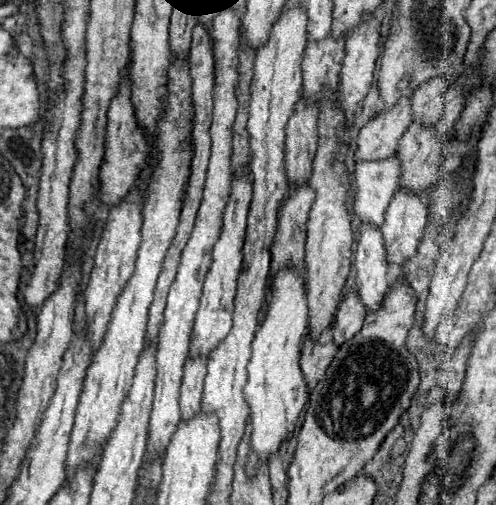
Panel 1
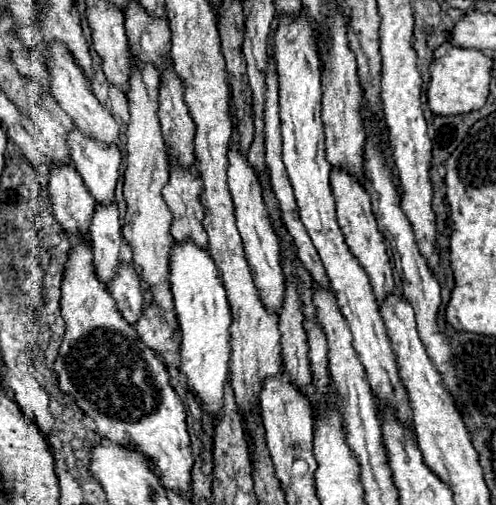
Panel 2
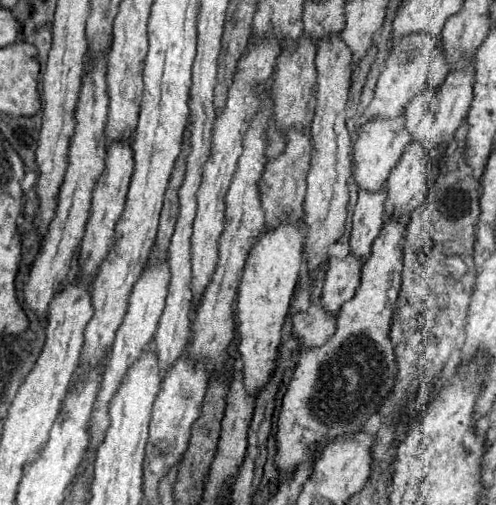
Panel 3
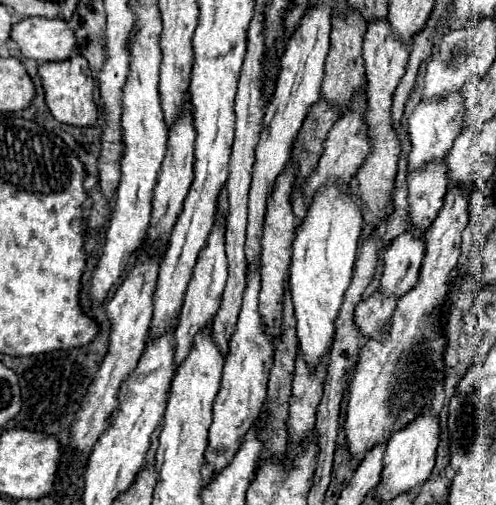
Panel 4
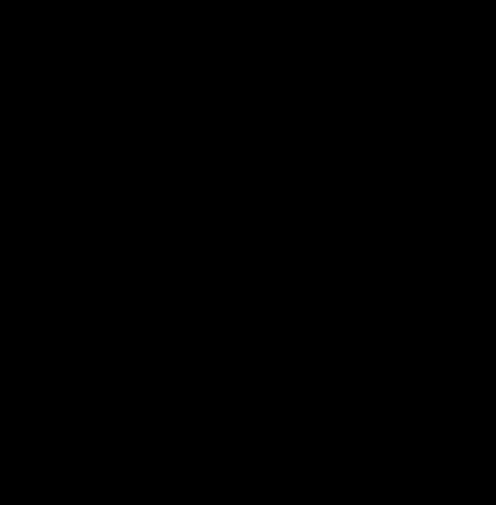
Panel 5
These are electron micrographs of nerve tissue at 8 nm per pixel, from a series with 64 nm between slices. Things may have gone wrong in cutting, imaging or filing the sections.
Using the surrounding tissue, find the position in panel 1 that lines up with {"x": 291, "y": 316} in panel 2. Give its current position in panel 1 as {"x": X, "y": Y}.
{"x": 197, "y": 340}

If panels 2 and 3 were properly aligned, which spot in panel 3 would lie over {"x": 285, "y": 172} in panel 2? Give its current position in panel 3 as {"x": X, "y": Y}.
{"x": 175, "y": 162}

